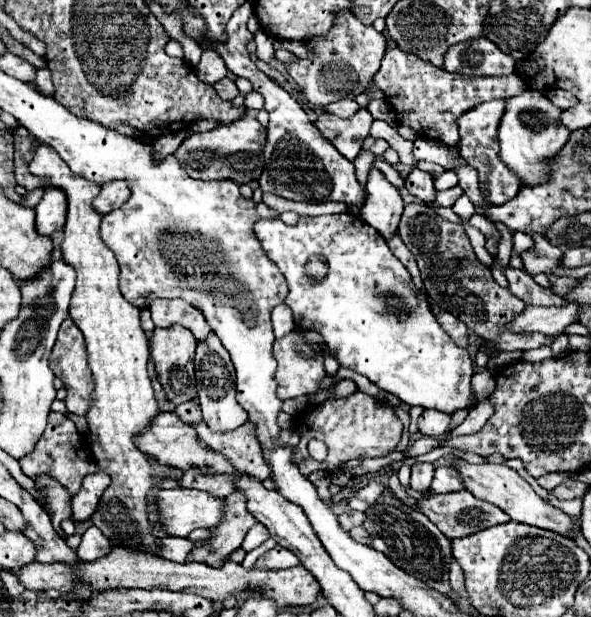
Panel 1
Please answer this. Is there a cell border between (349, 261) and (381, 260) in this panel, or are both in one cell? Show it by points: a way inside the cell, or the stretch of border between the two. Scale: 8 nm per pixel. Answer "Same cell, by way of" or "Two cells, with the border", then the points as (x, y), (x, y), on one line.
Same cell, by way of (365, 259)

